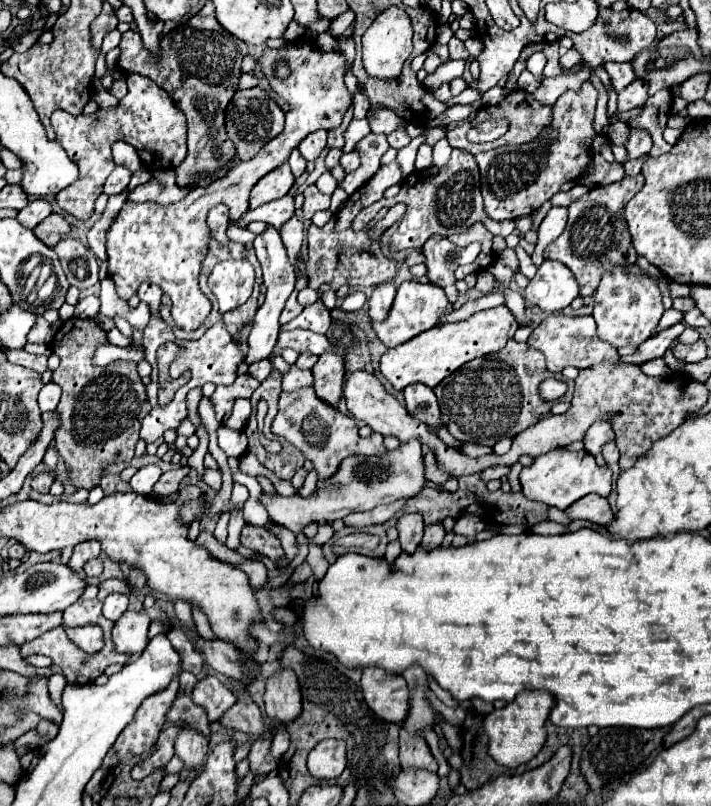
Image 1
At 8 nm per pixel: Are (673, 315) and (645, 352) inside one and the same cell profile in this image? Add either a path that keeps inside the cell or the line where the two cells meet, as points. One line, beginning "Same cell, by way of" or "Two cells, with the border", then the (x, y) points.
Two cells, with the border (652, 335), (657, 335), (659, 332), (682, 322)

